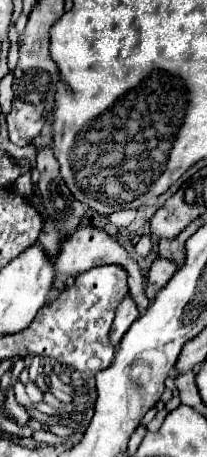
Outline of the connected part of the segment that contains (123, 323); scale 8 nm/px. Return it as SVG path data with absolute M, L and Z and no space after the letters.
M125 297L123 303L119 305L117 309L117 315L115 315L115 321L113 321L113 329L109 333L109 339L113 341L113 345L117 347L121 337L125 335L125 331L129 329L129 325L139 317L139 311L135 307L135 303L131 301L131 297Z

